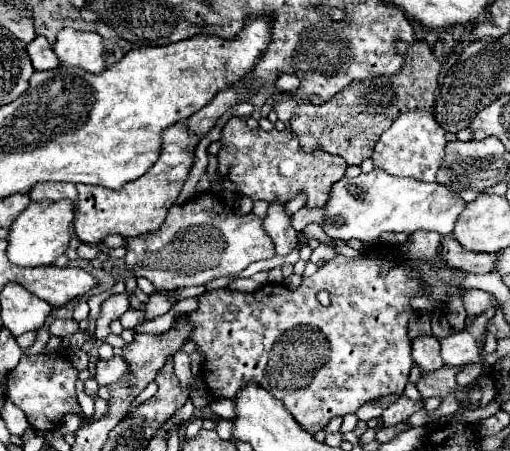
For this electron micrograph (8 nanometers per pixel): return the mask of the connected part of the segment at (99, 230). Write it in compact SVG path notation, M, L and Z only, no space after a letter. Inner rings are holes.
M178 122L170 126L162 134L162 154L158 162L138 180L124 184L120 190L108 190L98 186L78 184L78 200L76 200L76 220L74 232L86 244L100 244L108 234L120 236L142 236L148 232L156 232L168 208L176 202L182 186L188 178L188 172L194 162L194 148L200 142L198 134L192 134L186 122Z

